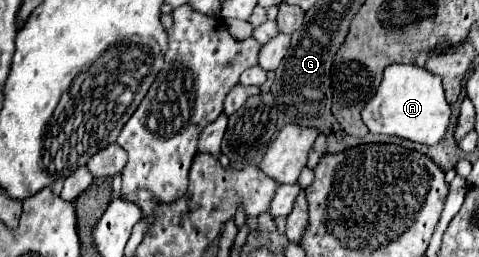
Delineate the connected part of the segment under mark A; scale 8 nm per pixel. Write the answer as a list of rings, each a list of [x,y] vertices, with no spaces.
[[[391,64],[385,68],[377,94],[361,110],[361,118],[371,134],[389,134],[431,146],[445,136],[451,108],[443,96],[441,78],[437,74],[415,64]]]

